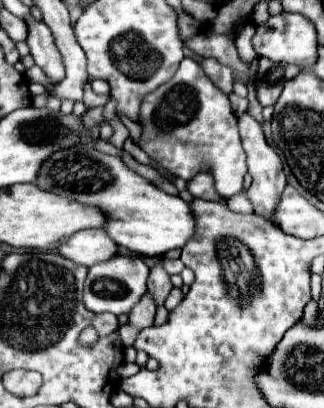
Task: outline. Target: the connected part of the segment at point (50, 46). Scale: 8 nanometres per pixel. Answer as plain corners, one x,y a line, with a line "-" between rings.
29,16
25,22
29,28
27,44
29,44
35,64
45,72
45,76
53,84
61,82
65,78
65,66
63,66
63,56
59,54
59,50
55,46
51,30
47,28
47,24
33,20
33,16

